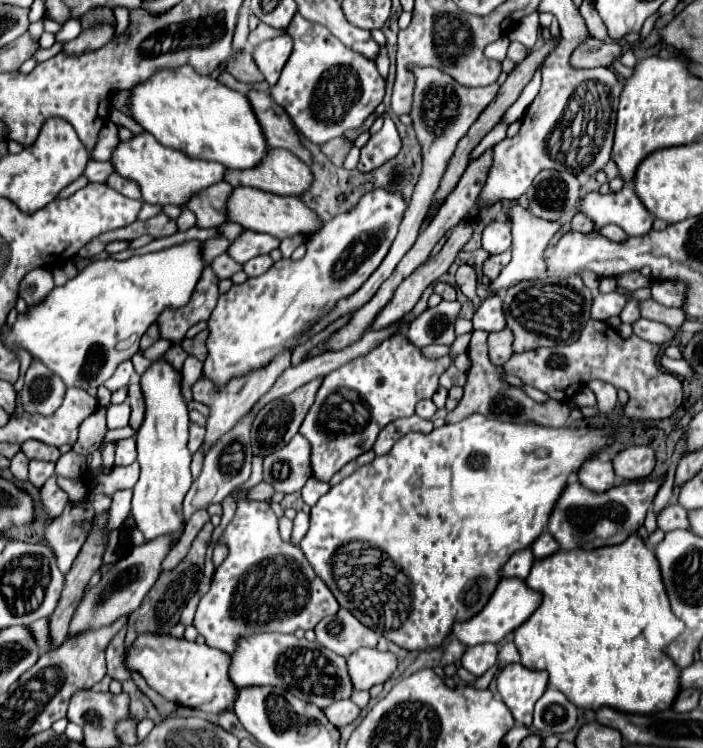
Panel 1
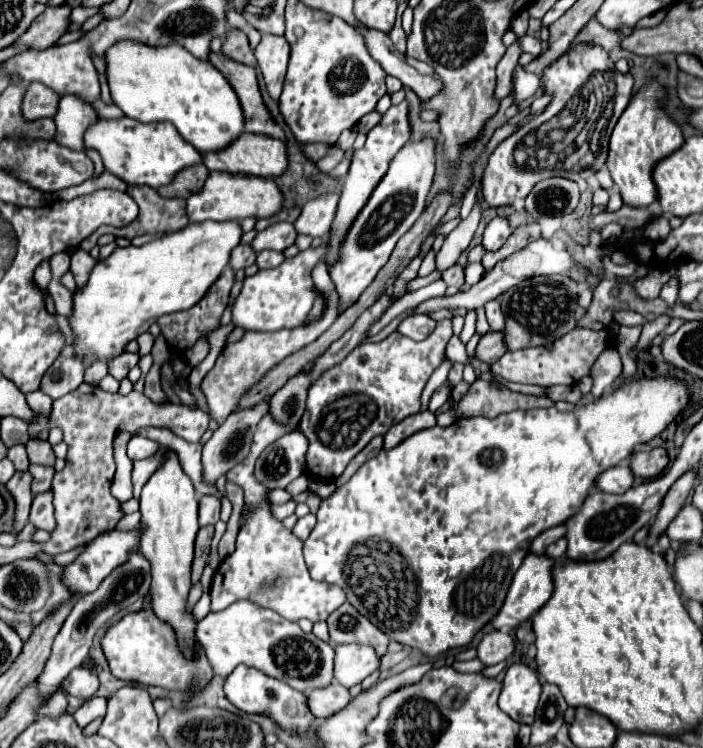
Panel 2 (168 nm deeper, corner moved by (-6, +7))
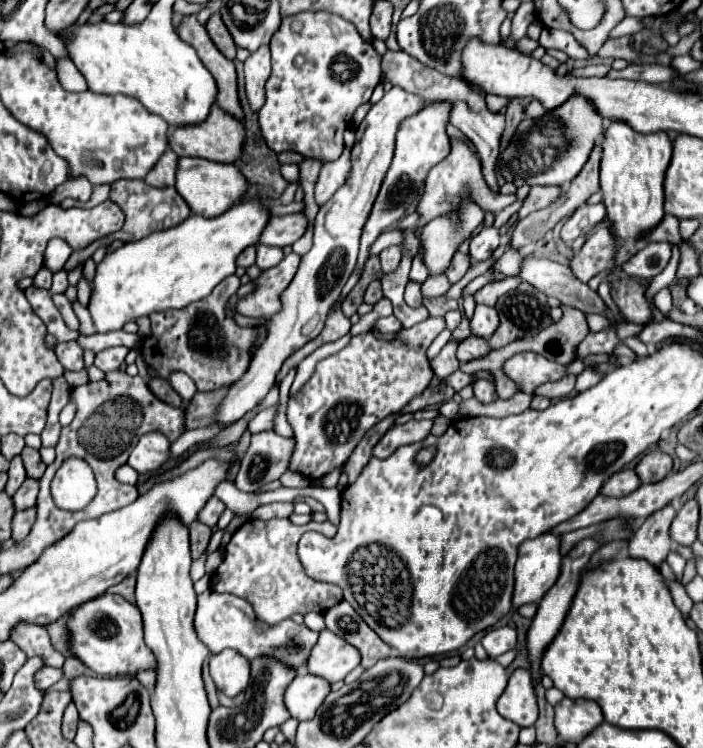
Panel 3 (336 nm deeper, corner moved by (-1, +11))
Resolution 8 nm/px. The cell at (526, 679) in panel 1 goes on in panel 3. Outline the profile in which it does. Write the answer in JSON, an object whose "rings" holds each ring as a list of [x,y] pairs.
{"rings":[[[516,669],[510,675],[508,687],[498,699],[498,713],[520,727],[532,727],[536,723],[538,705],[530,671]]]}

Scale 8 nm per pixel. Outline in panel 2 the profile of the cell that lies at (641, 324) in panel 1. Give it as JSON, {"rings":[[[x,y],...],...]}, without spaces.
{"rings":[[[617,311],[615,315],[615,321],[621,323],[621,325],[643,325],[645,323],[645,317],[641,313],[635,313],[635,311]]]}

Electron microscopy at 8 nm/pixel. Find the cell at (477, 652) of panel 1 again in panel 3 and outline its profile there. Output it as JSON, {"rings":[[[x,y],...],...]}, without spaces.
{"rings":[[[508,625],[494,627],[482,637],[482,645],[484,645],[488,657],[496,659],[498,655],[502,655],[502,653],[516,647],[516,631],[512,627],[508,627]]]}

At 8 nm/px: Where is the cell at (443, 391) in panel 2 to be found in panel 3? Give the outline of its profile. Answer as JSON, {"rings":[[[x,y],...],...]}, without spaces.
{"rings":[[[456,371],[456,373],[452,373],[452,375],[446,377],[446,383],[452,385],[454,391],[458,393],[460,389],[464,389],[464,387],[468,387],[468,385],[474,383],[474,375],[466,375],[466,373],[462,373],[462,371]]]}

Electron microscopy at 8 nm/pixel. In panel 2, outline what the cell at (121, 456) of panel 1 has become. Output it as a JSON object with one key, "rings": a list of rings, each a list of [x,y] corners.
{"rings":[[[131,437],[129,445],[127,445],[127,455],[131,461],[137,461],[137,459],[145,459],[145,457],[151,457],[155,455],[159,449],[159,443],[151,441],[151,439],[145,439],[145,437]]]}

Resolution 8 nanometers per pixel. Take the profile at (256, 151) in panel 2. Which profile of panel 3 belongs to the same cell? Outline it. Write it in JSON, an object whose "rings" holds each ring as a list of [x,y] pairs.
{"rings":[[[212,105],[210,115],[200,125],[184,125],[172,129],[172,133],[168,135],[168,147],[178,157],[202,157],[218,163],[234,163],[234,157],[238,157],[238,149],[242,149],[242,123],[222,111],[218,105]]]}

